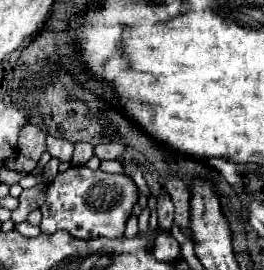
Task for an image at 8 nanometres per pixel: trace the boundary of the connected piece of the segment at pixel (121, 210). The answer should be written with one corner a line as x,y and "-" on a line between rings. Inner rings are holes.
86,165
70,167
64,173
58,173
48,185
46,201
40,207
42,223
40,229
46,235
56,233
58,229
68,231
78,239
96,239
96,237
122,237
132,207
138,203
138,189
132,177
104,173
100,169
92,171

